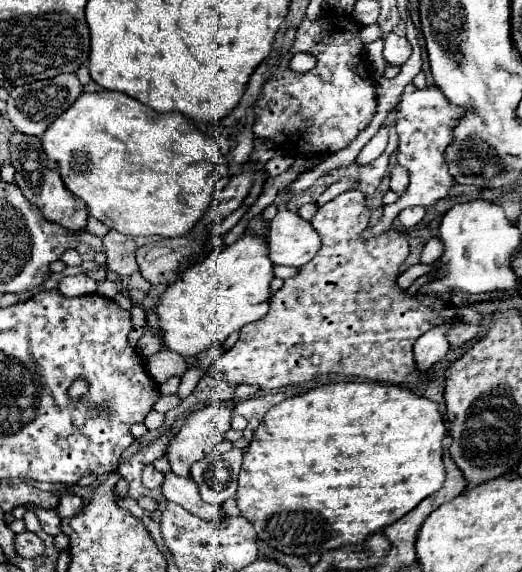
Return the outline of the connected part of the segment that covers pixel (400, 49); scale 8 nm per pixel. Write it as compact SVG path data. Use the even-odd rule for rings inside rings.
M396 33L384 35L384 59L390 65L404 65L412 53L410 43L406 37L400 37Z

